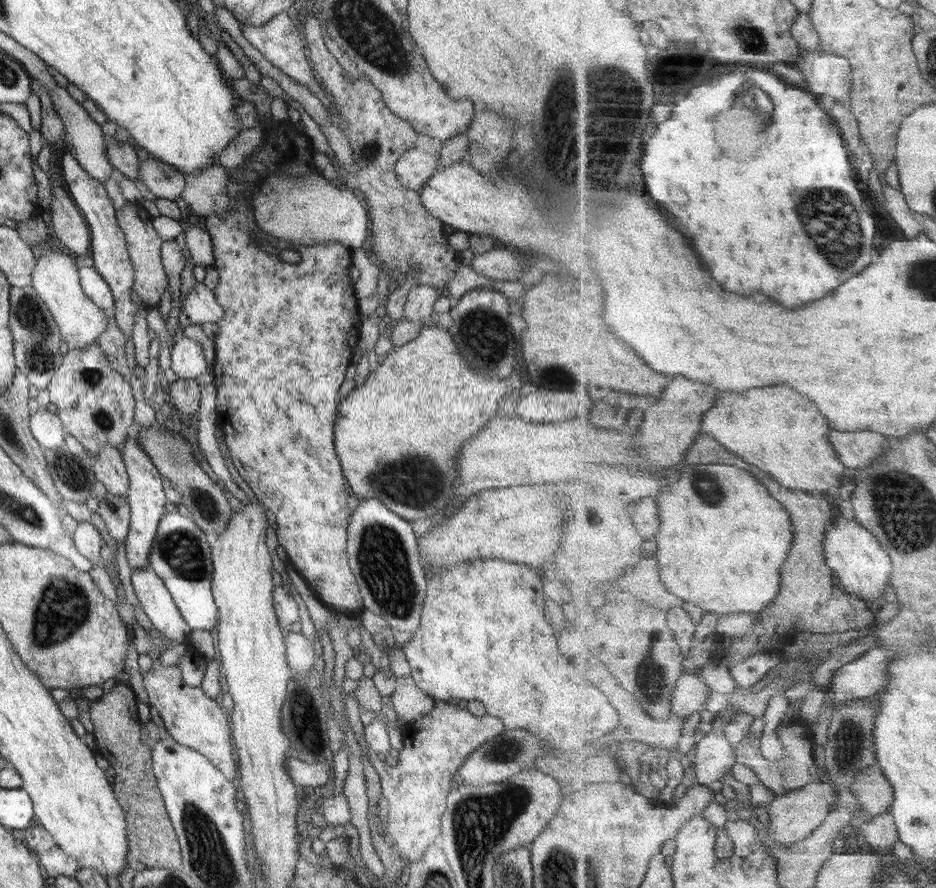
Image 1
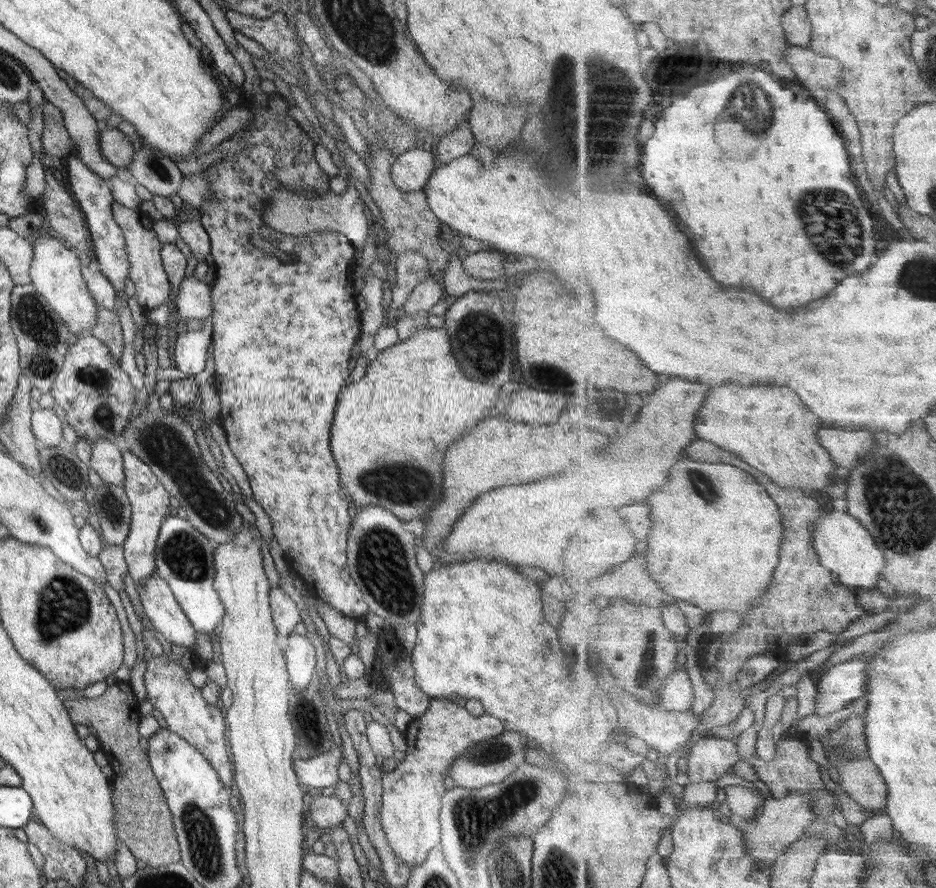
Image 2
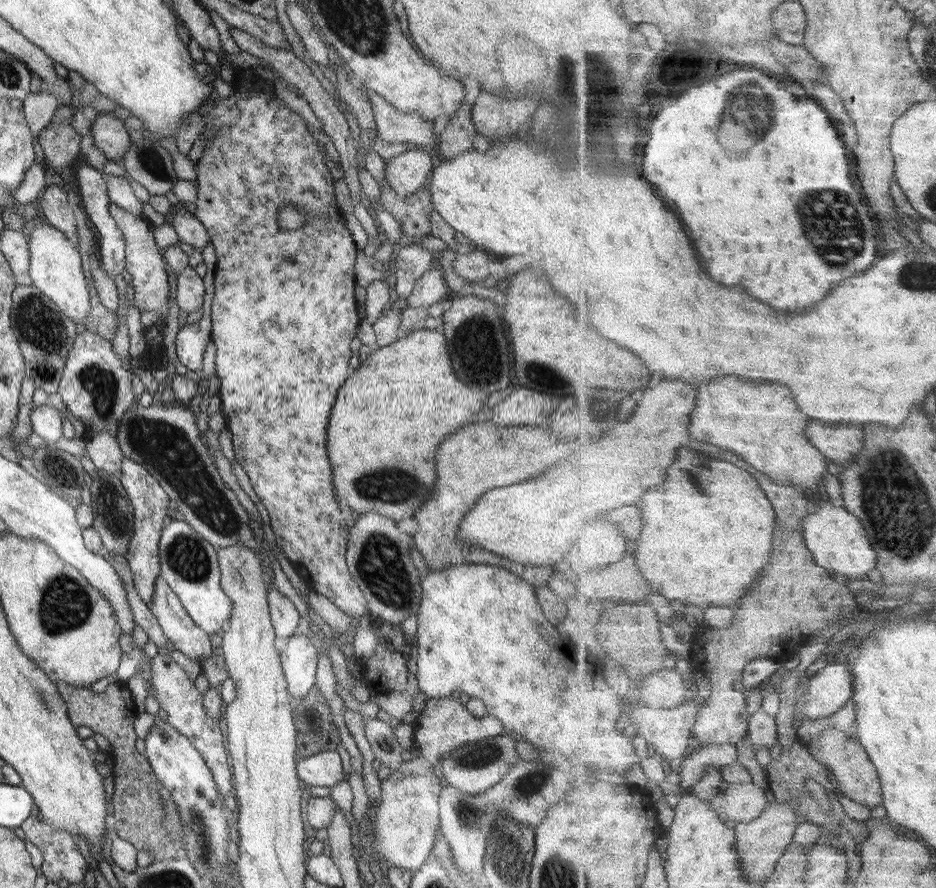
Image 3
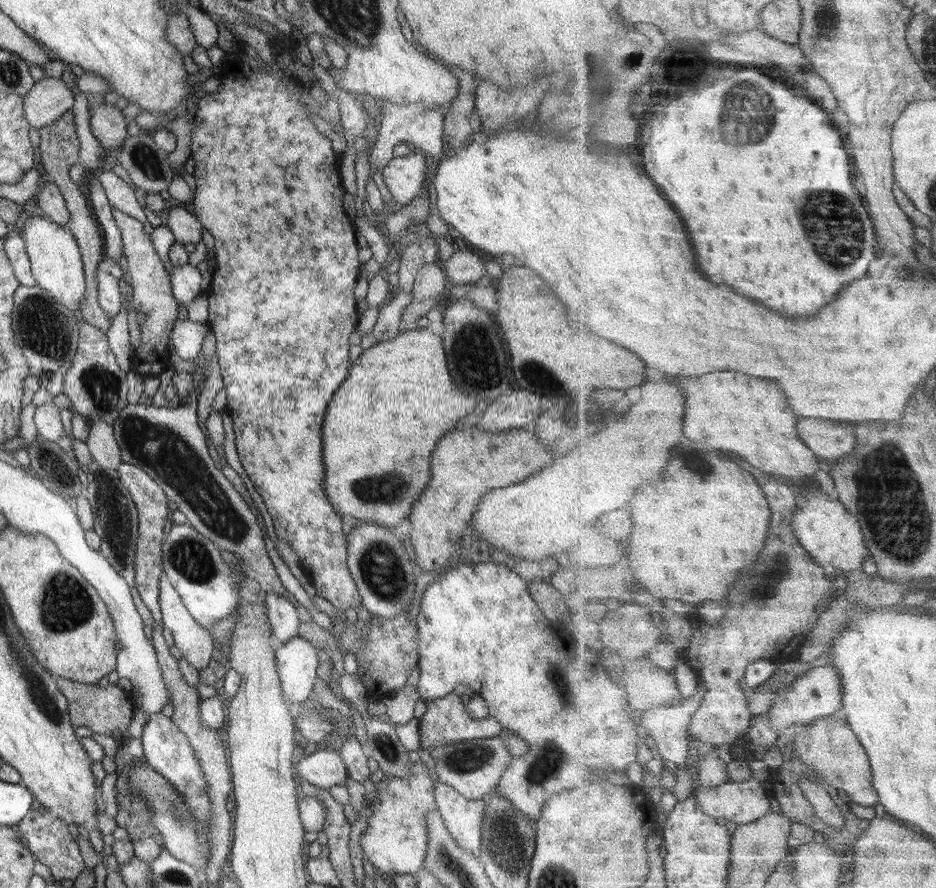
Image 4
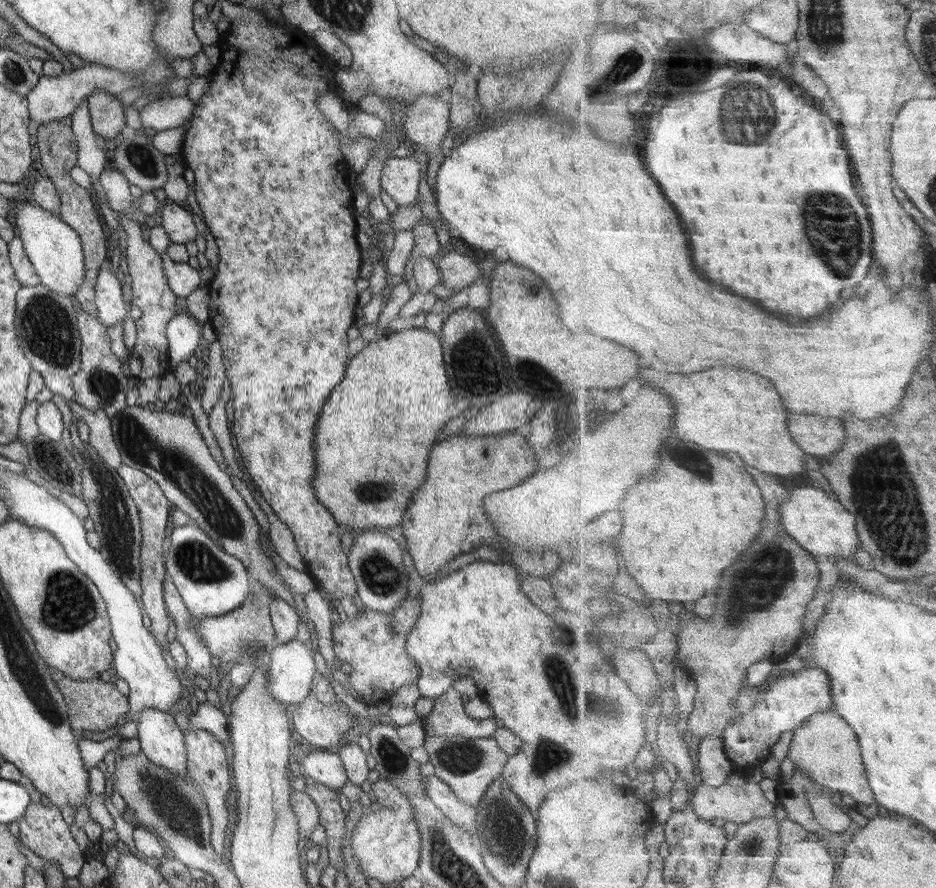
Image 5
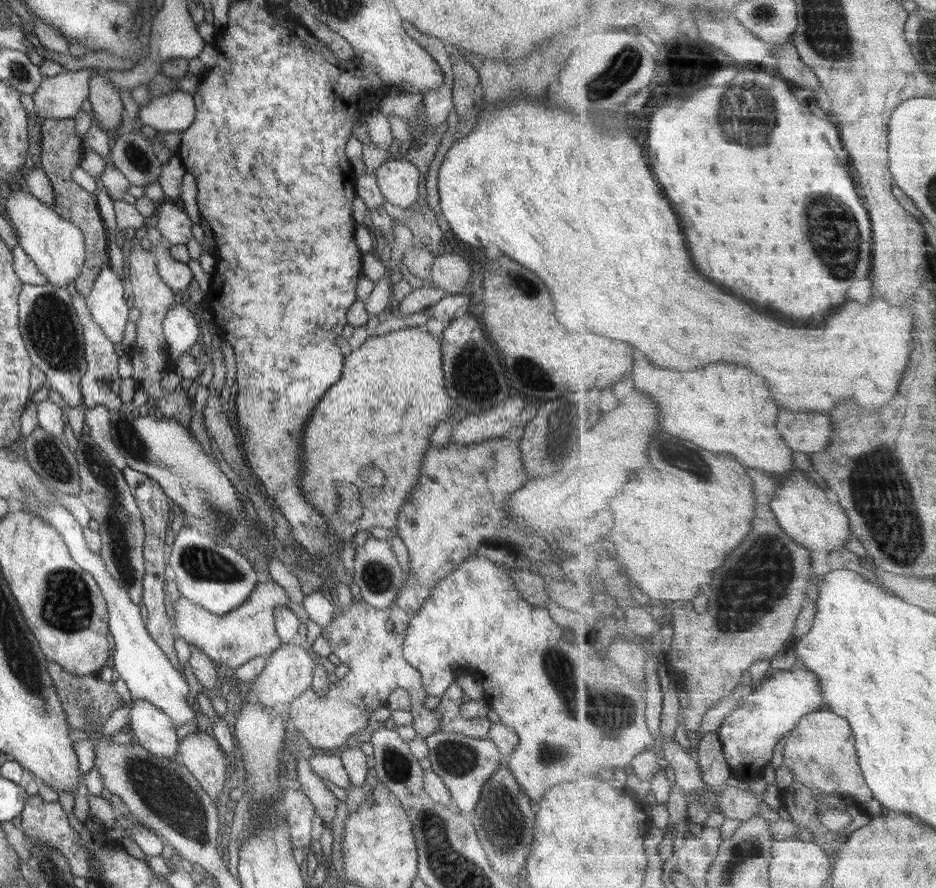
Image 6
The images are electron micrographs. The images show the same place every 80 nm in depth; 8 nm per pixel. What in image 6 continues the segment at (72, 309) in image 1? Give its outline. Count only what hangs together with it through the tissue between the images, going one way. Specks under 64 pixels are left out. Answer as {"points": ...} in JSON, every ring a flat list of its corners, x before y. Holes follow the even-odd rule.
{"points":[[18,187,11,188,5,210,9,222,15,226,17,242,46,282,55,288,71,289,84,263,84,238,81,231,67,219,61,218,51,207]]}

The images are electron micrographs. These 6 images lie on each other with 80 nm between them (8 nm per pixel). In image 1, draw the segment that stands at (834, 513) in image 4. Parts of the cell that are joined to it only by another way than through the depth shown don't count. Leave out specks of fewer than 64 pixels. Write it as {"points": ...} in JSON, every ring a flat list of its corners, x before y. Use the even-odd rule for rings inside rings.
{"points":[[839,516,839,519,835,519,835,525,831,525,831,529,825,535,823,552,825,562,835,570,841,588,846,593,855,596,857,600,884,600,883,594,887,586,891,586,889,577,894,572,894,564,875,534,866,530,855,518,847,519]]}

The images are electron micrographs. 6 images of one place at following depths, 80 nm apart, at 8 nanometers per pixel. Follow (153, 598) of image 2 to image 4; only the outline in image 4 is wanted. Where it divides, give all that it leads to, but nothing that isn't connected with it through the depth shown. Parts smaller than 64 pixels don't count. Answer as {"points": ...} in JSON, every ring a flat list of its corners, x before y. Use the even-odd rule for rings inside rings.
{"points":[[163,574,159,576,158,605,162,628,171,633,181,657,197,671,211,666,212,636,192,619]]}

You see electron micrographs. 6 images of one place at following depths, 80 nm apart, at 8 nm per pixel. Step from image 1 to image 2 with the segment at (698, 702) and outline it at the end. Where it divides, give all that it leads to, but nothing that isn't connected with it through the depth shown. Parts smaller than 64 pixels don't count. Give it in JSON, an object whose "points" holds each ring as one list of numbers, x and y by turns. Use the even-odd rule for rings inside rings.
{"points":[[675,671,658,691,660,694,659,708,673,712,687,712,695,704,695,689,691,677,686,671]]}

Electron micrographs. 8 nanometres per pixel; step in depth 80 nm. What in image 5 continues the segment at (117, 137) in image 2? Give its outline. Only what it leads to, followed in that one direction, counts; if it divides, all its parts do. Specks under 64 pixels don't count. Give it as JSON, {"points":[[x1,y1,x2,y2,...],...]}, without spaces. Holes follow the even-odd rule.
{"points":[[96,90,86,99,92,131,102,140,115,138,124,125,121,103,102,90]]}

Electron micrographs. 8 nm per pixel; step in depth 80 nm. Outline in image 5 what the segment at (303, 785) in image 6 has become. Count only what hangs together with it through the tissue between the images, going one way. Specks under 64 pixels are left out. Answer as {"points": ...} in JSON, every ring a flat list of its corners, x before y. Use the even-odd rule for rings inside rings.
{"points":[[302,774,305,781,304,793,315,804,319,811,318,824,323,826,326,834,326,850,328,852,328,862,331,866,336,866,340,860,341,840,345,832,345,815,339,806,337,795,330,788,311,780]]}

